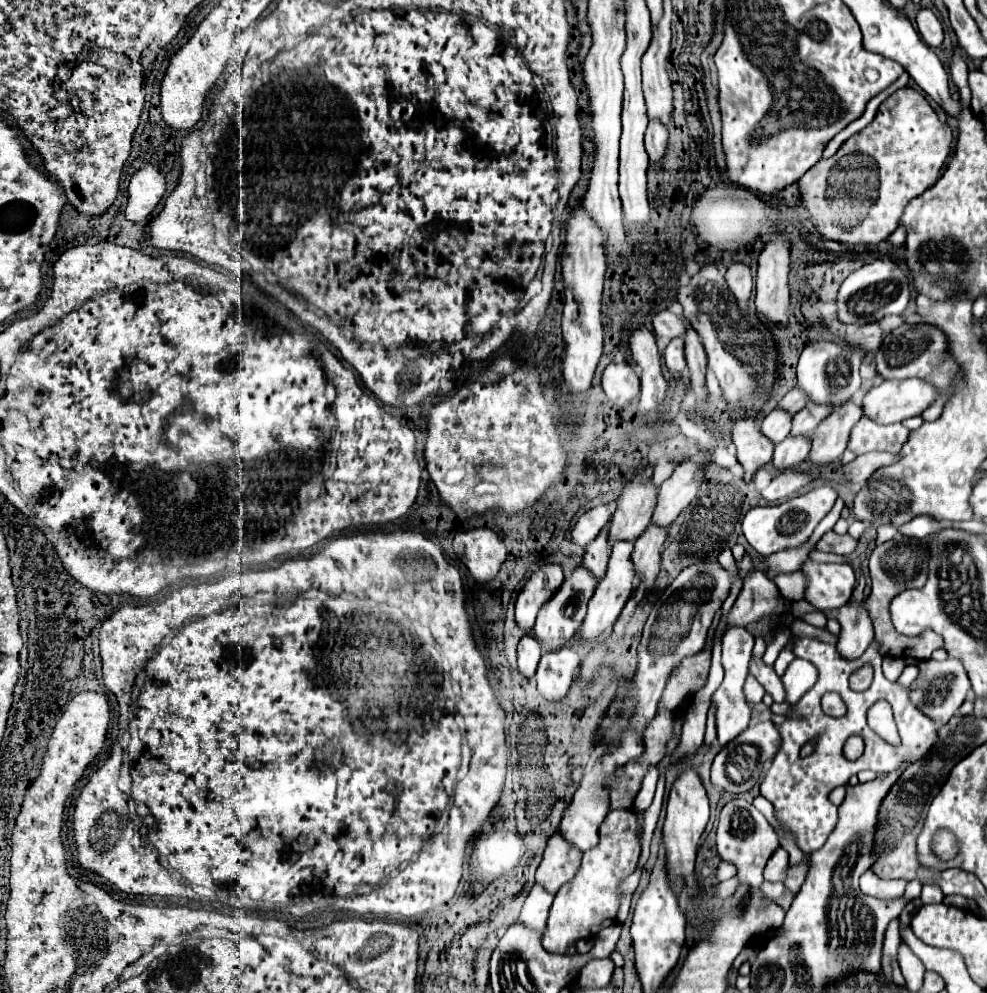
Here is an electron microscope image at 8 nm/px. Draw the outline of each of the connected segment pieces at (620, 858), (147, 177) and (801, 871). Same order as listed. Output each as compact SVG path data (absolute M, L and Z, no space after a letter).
M612 810L600 825L600 843L592 851L584 853L578 875L570 883L560 887L560 891L556 893L556 899L546 923L546 931L542 935L542 947L550 953L564 955L580 939L594 937L604 927L614 925L620 909L618 885L628 875L638 871L640 853L642 849L638 843L636 815L630 810Z
M144 165L138 169L128 187L126 215L132 223L142 223L150 217L166 189L166 181L156 165Z
M808 857L802 863L788 865L788 875L784 879L784 887L788 891L792 891L792 893L798 893L800 887L802 887L802 883L804 883L804 879L806 879L806 875L808 875L808 867L810 867Z

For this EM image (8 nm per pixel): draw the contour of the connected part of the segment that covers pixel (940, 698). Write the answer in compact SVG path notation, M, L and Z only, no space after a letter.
M948 657L946 661L940 661L940 663L934 659L920 661L918 667L920 667L920 675L908 689L912 705L918 707L920 711L924 711L924 715L928 715L930 719L944 725L944 723L948 723L948 719L952 719L956 715L958 707L964 703L964 699L970 691L970 681L964 671L964 665L958 659Z

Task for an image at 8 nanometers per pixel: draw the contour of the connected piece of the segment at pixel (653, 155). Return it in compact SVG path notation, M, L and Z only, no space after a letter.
M650 119L648 127L646 127L646 135L644 135L644 147L648 151L650 163L654 163L654 165L662 163L664 153L666 153L666 145L668 145L666 127L658 119Z

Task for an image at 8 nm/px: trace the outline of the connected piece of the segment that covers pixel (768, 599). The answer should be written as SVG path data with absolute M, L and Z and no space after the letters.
M754 569L744 579L744 587L734 601L730 613L726 615L726 629L734 625L744 627L774 611L786 613L788 607L790 603L780 595L778 587L760 569Z

